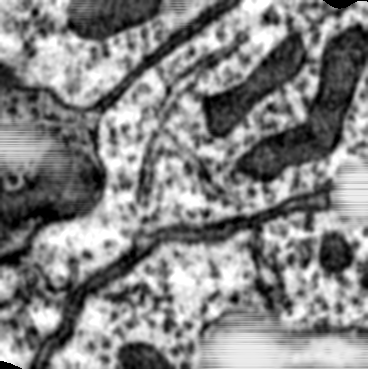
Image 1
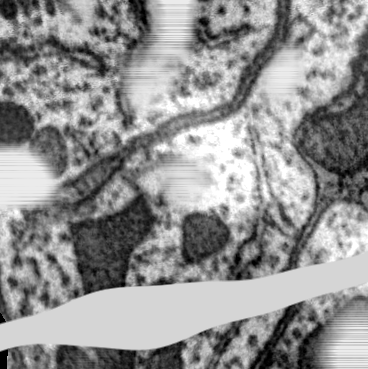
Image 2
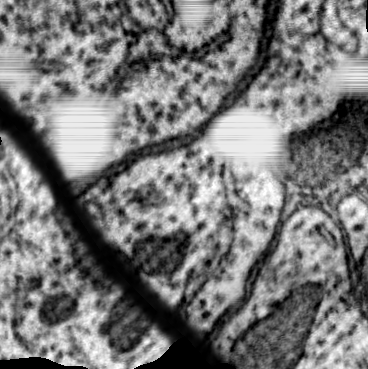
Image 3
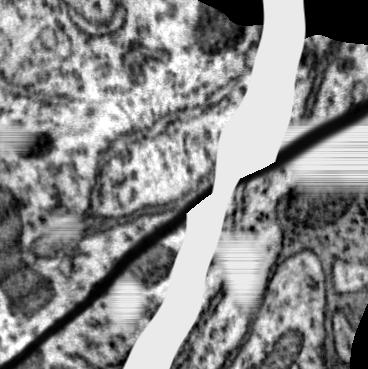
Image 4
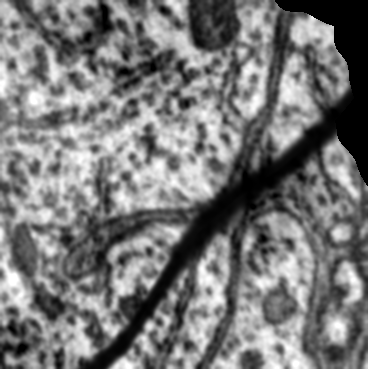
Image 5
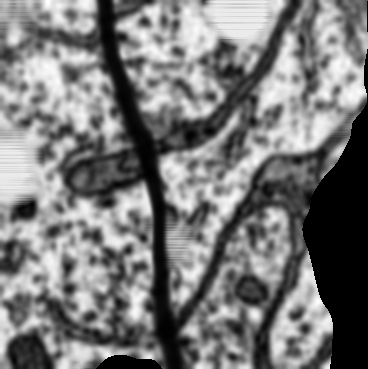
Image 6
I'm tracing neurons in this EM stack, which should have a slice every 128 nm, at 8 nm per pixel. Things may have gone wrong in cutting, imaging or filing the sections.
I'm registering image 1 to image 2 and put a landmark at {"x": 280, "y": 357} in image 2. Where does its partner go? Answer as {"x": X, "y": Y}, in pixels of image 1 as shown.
{"x": 179, "y": 9}

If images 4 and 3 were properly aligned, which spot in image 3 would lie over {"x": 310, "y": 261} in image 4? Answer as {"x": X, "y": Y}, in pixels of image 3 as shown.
{"x": 324, "y": 212}

